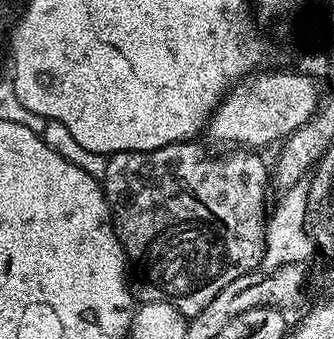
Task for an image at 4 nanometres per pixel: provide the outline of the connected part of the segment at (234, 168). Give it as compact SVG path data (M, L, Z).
M196 142L167 144L158 150L149 152L114 152L107 157L108 165L102 177L104 195L108 198L108 206L112 209L116 232L120 235L120 244L124 248L124 259L128 261L131 279L134 281L134 292L141 301L161 300L174 306L187 318L194 317L202 311L212 298L224 286L234 282L245 274L255 273L256 267L266 259L264 251L264 229L266 227L266 208L264 212L264 195L270 184L270 168L256 150L228 150L225 156L204 157L202 149Z

